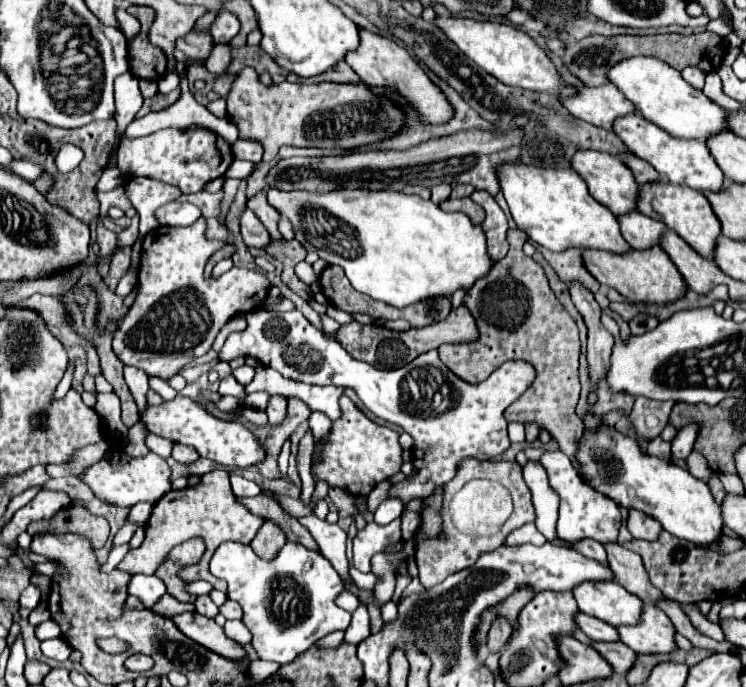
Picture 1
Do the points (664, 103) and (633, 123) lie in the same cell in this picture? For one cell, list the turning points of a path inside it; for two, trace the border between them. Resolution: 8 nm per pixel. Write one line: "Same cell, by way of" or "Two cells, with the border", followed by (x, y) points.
Two cells, with the border (635, 110), (644, 119), (647, 119), (650, 123), (655, 123), (674, 137), (679, 137), (680, 139), (699, 139), (702, 140), (702, 143), (705, 143)

